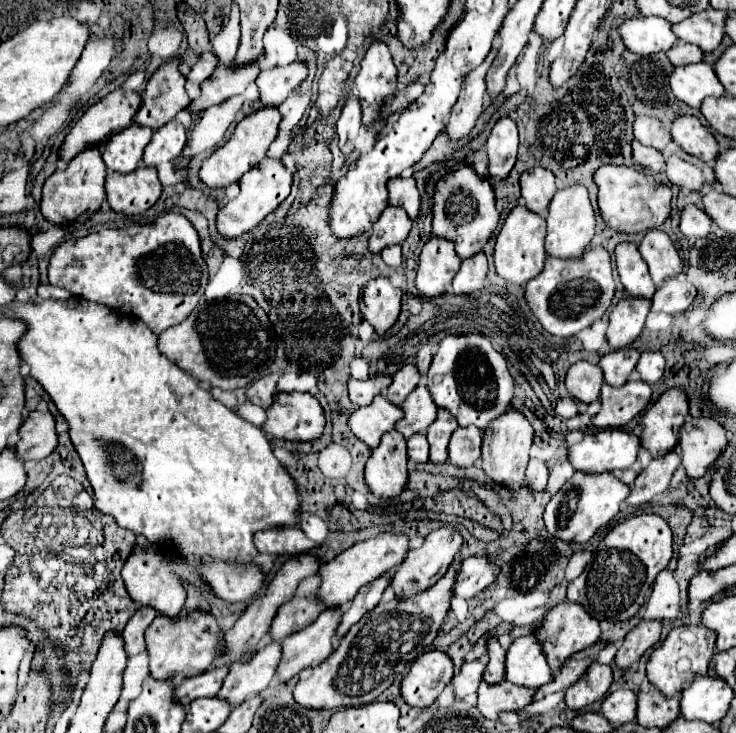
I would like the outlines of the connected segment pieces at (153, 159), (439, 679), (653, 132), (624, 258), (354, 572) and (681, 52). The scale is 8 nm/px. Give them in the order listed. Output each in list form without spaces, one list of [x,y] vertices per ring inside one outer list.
[[[172,120],[154,132],[150,144],[144,150],[142,162],[146,166],[160,166],[162,162],[170,162],[180,156],[184,144],[186,144],[186,128],[182,126],[182,122]]]
[[[428,650],[412,664],[410,672],[404,676],[400,694],[404,702],[412,708],[430,706],[440,692],[448,686],[454,676],[454,664],[446,652]]]
[[[636,116],[634,138],[640,140],[644,146],[652,146],[656,150],[662,150],[672,140],[670,132],[664,128],[664,124],[650,116]]]
[[[620,242],[616,246],[616,270],[620,274],[620,282],[632,296],[644,296],[652,298],[656,292],[656,286],[652,284],[652,278],[648,276],[648,266],[644,264],[644,258],[640,256],[638,248],[632,242]]]
[[[380,532],[364,542],[354,544],[346,552],[338,554],[334,560],[326,562],[320,566],[320,576],[322,576],[322,586],[318,592],[318,598],[330,608],[330,606],[344,606],[352,602],[356,592],[368,584],[370,580],[376,580],[384,572],[394,570],[398,564],[404,562],[408,554],[408,544],[410,538],[406,532]]]
[[[676,42],[676,46],[666,50],[666,56],[674,66],[688,64],[688,62],[698,62],[698,60],[702,60],[702,54],[704,52],[698,46],[692,46],[688,42]]]

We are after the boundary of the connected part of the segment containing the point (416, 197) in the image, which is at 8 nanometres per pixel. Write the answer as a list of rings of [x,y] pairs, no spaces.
[[[392,178],[388,180],[388,204],[390,206],[402,206],[410,218],[416,218],[420,208],[420,194],[416,188],[414,178]]]

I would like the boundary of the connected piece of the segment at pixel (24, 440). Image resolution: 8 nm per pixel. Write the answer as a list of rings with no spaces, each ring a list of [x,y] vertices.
[[[48,410],[28,412],[28,416],[20,426],[20,442],[16,444],[18,456],[22,456],[24,462],[42,460],[48,454],[52,454],[56,446],[58,446],[58,432],[54,416]]]

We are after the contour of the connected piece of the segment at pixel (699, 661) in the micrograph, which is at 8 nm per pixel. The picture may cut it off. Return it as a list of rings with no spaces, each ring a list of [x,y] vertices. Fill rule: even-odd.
[[[702,624],[698,626],[680,626],[674,628],[666,640],[652,652],[648,660],[648,680],[660,688],[666,696],[678,696],[684,688],[688,688],[690,680],[694,674],[706,674],[710,658],[714,654],[714,640],[716,632],[704,628]]]

